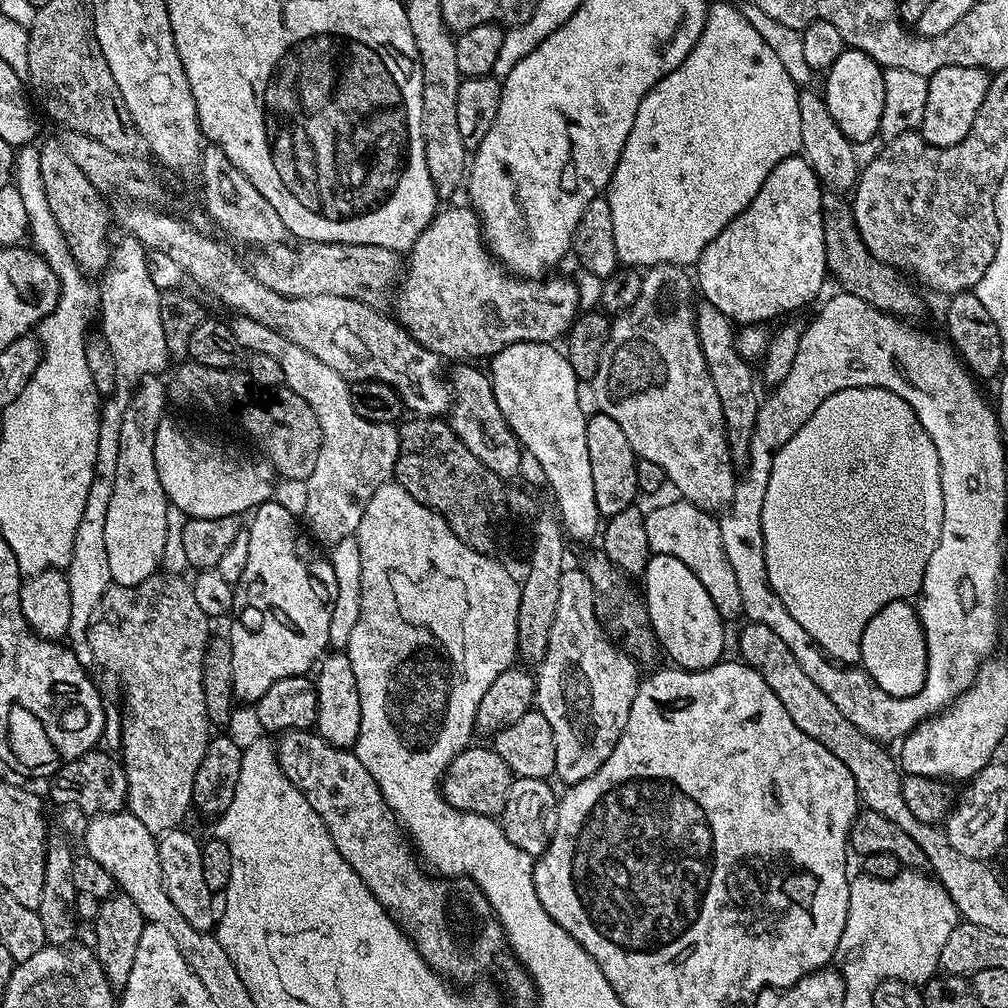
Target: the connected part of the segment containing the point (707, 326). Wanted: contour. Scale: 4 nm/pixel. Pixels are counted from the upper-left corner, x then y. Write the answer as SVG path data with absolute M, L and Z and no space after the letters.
M706 302L699 307L696 333L699 336L699 344L702 346L708 373L711 381L714 382L715 393L718 394L722 406L725 437L732 456L732 463L736 466L745 465L754 422L759 420L760 398L752 393L752 374L746 369L749 368L747 361L744 361L736 352L735 331L731 321L712 304Z

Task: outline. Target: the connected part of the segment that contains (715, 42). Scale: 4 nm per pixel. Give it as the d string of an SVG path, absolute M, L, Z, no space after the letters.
M728 4L711 5L708 21L704 23L702 34L690 54L669 76L663 76L642 98L638 106L638 114L626 138L626 146L620 151L620 161L612 174L612 180L606 186L606 199L610 206L610 219L614 222L614 246L616 259L624 266L651 266L654 264L679 264L681 266L695 265L702 250L706 250L708 243L728 225L756 195L766 182L770 170L778 166L786 158L797 155L801 151L801 123L799 108L802 100L796 97L796 86L791 76L784 69L779 58L771 46L766 44L762 37L747 24L742 13Z

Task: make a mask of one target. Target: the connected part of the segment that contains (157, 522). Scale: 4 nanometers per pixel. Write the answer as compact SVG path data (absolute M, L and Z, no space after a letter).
M156 374L141 377L132 391L129 405L126 406L126 414L122 414L118 470L114 474L114 494L110 494L110 510L106 510L106 554L110 557L112 584L122 586L138 586L138 582L146 582L146 578L156 575L161 567L160 555L168 544L170 505L162 490L162 482L158 482L158 470L154 462L154 442L160 421L166 416L164 407L169 407L170 401L165 381L163 379L160 381L158 377L160 376Z

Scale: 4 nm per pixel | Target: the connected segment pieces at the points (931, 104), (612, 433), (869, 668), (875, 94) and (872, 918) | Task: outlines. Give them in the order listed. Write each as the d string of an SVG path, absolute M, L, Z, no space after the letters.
M937 67L927 77L925 110L918 131L929 147L938 149L954 147L970 133L975 115L990 87L989 73L980 68Z
M597 411L596 416L587 417L586 450L590 452L590 474L594 478L594 502L598 502L601 517L609 518L620 514L627 508L637 503L638 474L636 451L630 446L626 434L622 434L622 426L614 422L602 411Z
M904 600L887 603L882 610L878 610L878 613L874 614L872 623L867 625L867 629L864 631L865 643L861 645L861 651L865 655L861 657L860 664L872 679L872 683L879 687L885 695L891 698L910 700L923 686L926 664L928 663L928 643L923 636L923 630L919 611L909 601Z
M845 50L839 60L832 63L830 74L823 77L823 115L832 118L834 130L849 142L868 140L872 132L882 127L882 101L886 93L881 75L882 67L868 52Z
M902 870L898 875L892 880L880 880L872 879L866 875L860 875L855 877L849 883L849 896L848 896L848 913L846 914L846 924L842 930L842 938L838 942L836 947L836 956L838 957L838 964L840 960L840 968L838 967L838 976L844 985L845 996L858 996L858 990L864 990L864 992L874 991L877 986L886 980L898 980L906 981L911 985L922 986L926 984L932 977L935 976L937 970L939 969L940 956L944 944L948 940L952 930L960 922L960 915L953 904L949 895L947 895L945 889L941 884L933 882L930 878L929 880L922 877L916 876L915 871L912 870Z

